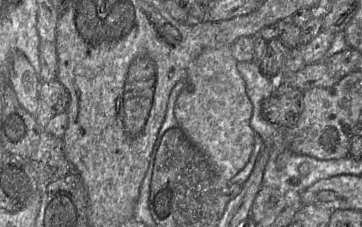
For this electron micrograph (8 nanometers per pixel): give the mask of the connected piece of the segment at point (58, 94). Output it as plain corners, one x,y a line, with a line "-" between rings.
57,81
41,82
39,87
39,108
36,114
37,124
45,128
57,114
66,112
69,94

